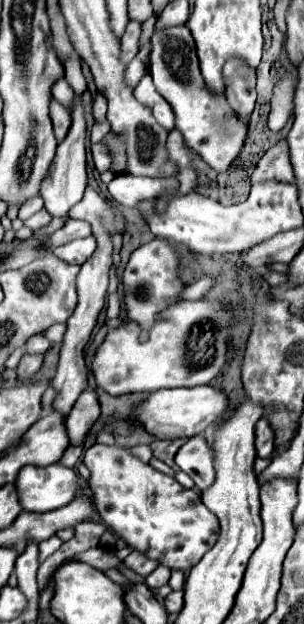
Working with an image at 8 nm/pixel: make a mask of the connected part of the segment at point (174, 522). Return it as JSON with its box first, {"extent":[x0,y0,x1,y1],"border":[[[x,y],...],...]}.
{"extent":[84,443,216,569],"border":[[[94,443],[84,453],[84,465],[90,469],[90,489],[96,511],[102,521],[116,531],[132,549],[156,557],[168,569],[192,569],[200,557],[216,543],[216,515],[202,503],[200,495],[184,489],[174,477],[168,477],[122,447]]]}

